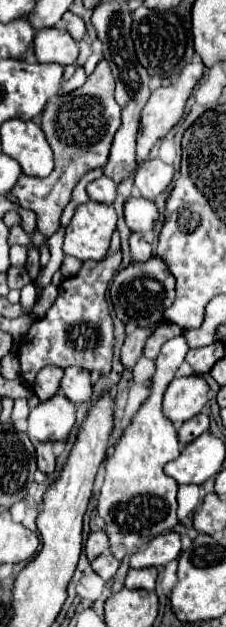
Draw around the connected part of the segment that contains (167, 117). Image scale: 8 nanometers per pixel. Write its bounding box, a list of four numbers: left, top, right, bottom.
[137,62,205,164]

